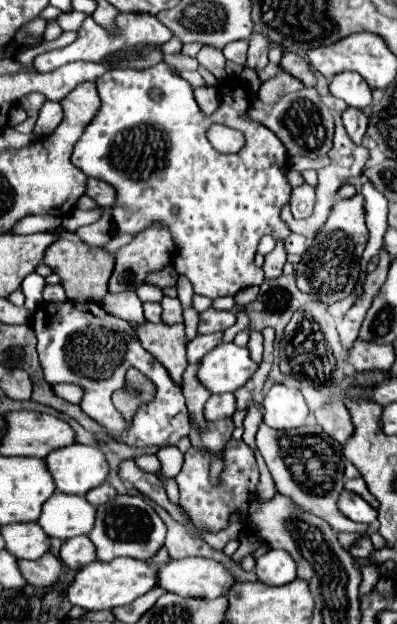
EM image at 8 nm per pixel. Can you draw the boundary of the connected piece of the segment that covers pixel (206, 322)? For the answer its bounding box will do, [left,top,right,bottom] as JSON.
[198,308,236,334]

